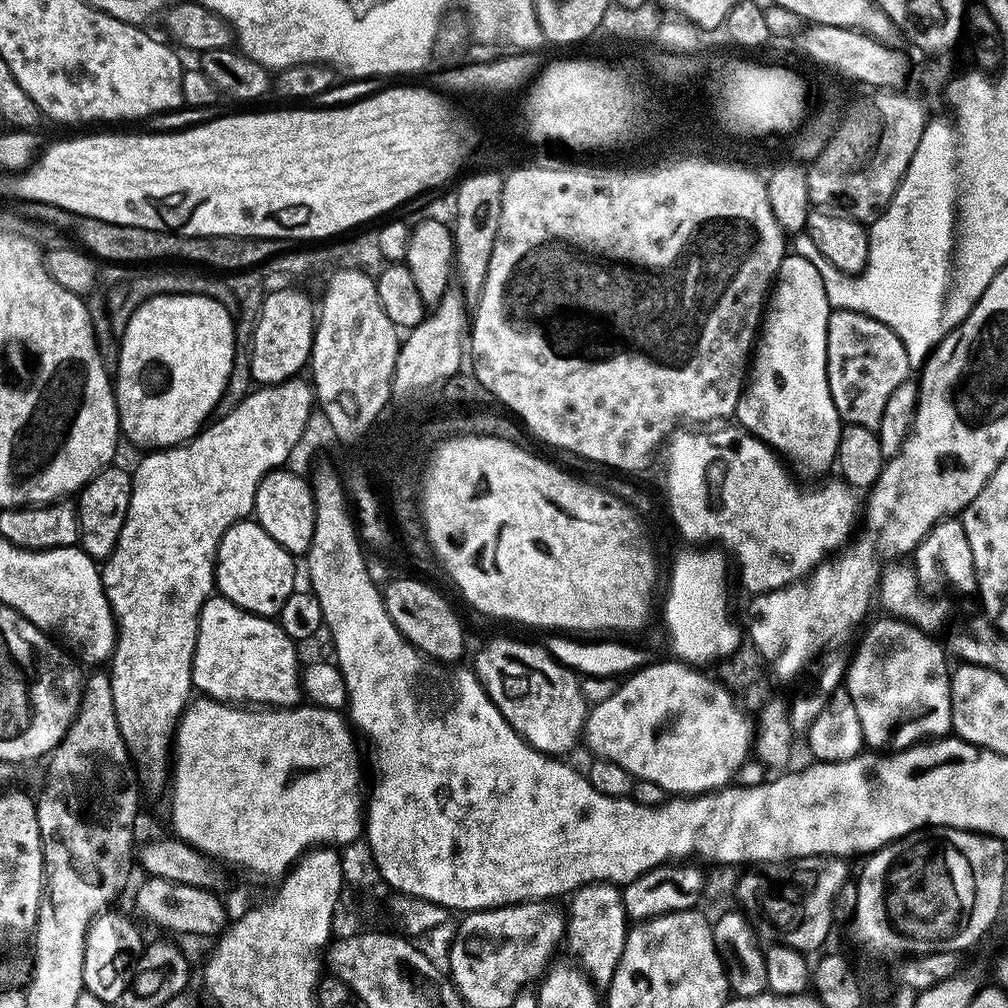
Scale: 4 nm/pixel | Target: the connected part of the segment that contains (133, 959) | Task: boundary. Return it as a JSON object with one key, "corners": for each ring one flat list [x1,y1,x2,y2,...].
{"corners":[[105,910,95,916,86,934,86,954,82,962,84,991,102,998,109,1006,123,1001,124,991,132,980,132,973,137,967,140,955,146,947,146,940,140,937,136,924,120,912]]}

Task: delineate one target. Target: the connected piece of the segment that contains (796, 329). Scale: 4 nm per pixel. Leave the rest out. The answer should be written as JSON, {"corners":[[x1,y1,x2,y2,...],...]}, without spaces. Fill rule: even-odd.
{"corners":[[795,254,785,255,784,261,778,266,776,279,766,301,762,327,750,357,750,375,736,407,735,419,739,427,768,445,801,477,823,477,823,472,833,467,842,427,840,415,834,406,834,398,830,398,828,385,829,315,826,289,822,287,822,277,818,275,818,269,811,262,806,262,806,258]]}

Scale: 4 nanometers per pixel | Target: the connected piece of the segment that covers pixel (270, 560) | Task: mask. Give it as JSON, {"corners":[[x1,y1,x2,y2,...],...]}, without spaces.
{"corners":[[255,519,240,520,226,530,216,551,215,591,255,616,275,617,298,588,296,564,292,560,293,553,278,546]]}

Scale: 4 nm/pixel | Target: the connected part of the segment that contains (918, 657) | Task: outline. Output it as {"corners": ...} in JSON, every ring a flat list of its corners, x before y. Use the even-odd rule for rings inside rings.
{"corners":[[883,618,867,625,868,633,860,640,856,653,851,653,846,690,858,710,864,743,872,750,903,750,933,738,944,738,952,732,950,714,950,667,945,649,924,629,899,618]]}

